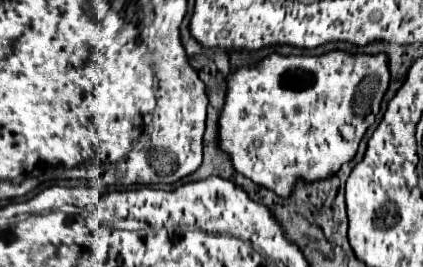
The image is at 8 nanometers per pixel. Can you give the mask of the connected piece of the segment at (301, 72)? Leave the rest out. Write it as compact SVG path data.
M332 51L320 57L270 55L254 69L238 69L228 77L226 105L220 115L220 147L232 157L234 169L258 185L286 197L294 181L316 181L330 177L338 165L356 155L358 143L374 123L380 101L390 83L386 55L354 55Z

